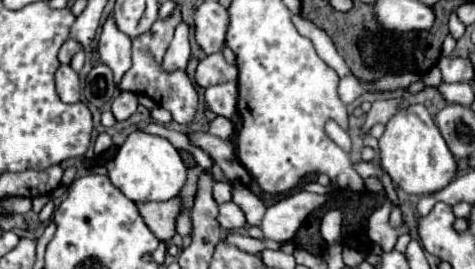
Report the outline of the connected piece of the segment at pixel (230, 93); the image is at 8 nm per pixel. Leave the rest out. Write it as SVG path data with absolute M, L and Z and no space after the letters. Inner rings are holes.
M223 83L205 91L207 107L221 117L231 117L237 105L237 83Z

